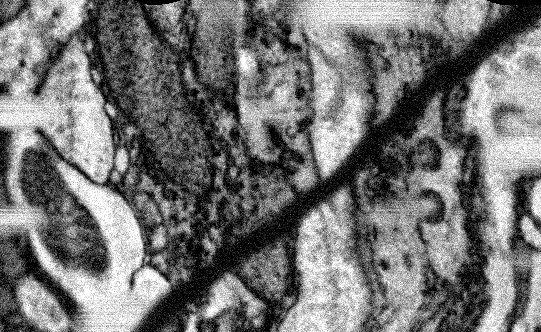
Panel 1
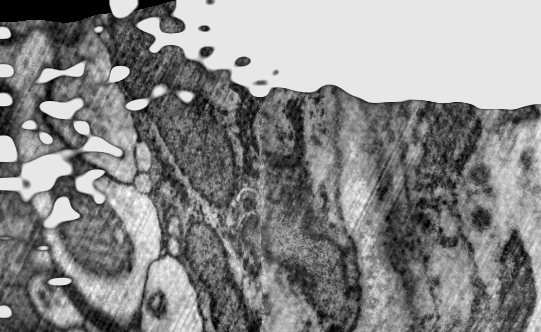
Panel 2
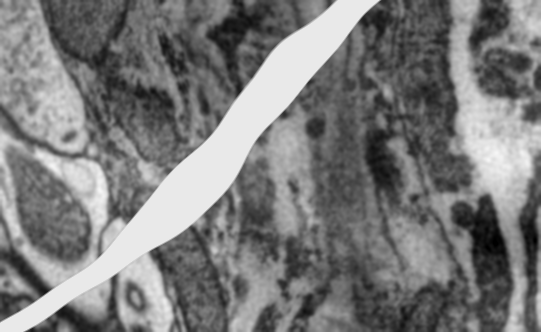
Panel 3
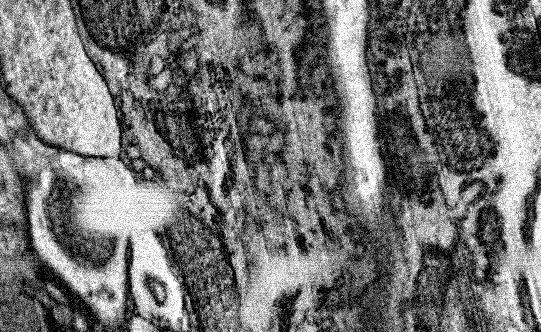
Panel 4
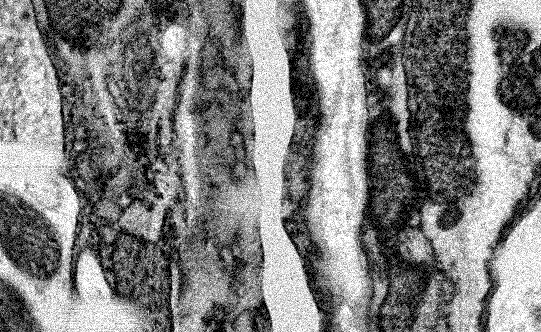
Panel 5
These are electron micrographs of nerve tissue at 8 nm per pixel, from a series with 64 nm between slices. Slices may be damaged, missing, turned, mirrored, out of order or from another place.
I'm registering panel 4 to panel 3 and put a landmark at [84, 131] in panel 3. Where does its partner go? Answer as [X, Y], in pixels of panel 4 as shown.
[112, 130]

